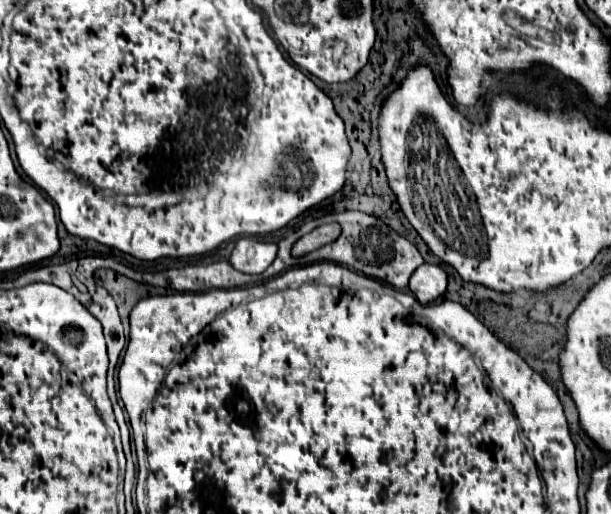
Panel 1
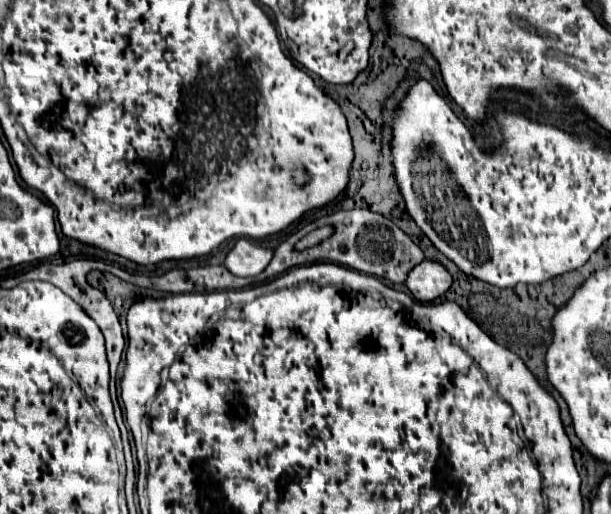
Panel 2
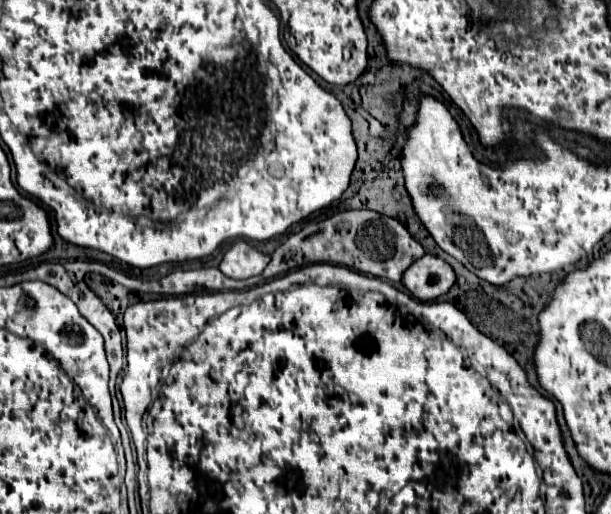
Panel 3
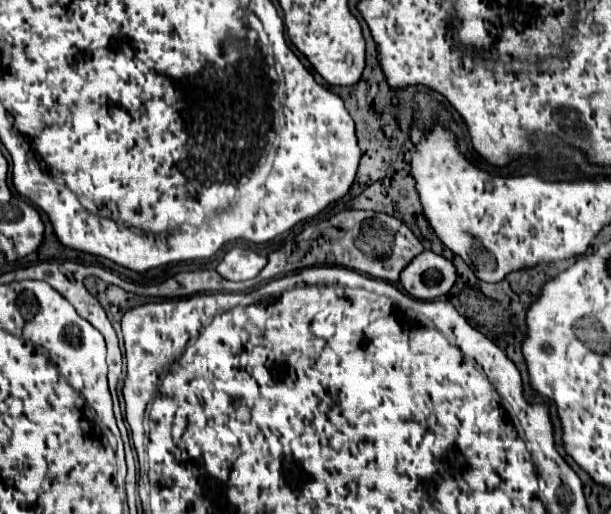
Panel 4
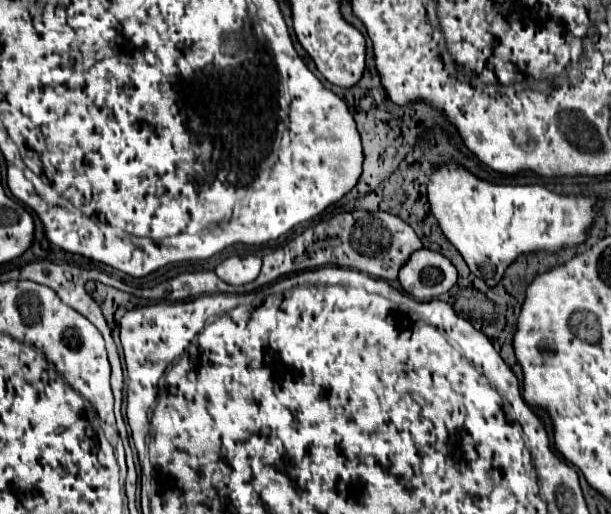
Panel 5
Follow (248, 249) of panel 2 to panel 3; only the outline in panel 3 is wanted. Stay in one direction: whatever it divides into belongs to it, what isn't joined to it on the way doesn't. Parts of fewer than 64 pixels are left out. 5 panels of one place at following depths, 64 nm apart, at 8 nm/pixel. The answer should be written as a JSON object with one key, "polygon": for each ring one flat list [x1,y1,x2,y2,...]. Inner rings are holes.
{"polygon":[[238,240,220,262,220,270,228,274,234,280,244,280,258,276,270,262,268,254,258,252,254,246,250,246,246,240]]}

